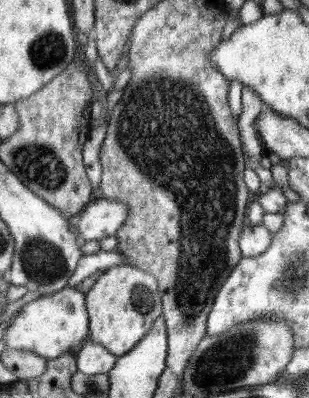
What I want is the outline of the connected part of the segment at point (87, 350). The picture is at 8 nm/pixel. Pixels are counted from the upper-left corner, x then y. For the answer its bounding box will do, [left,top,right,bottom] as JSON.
[77,338,115,376]

